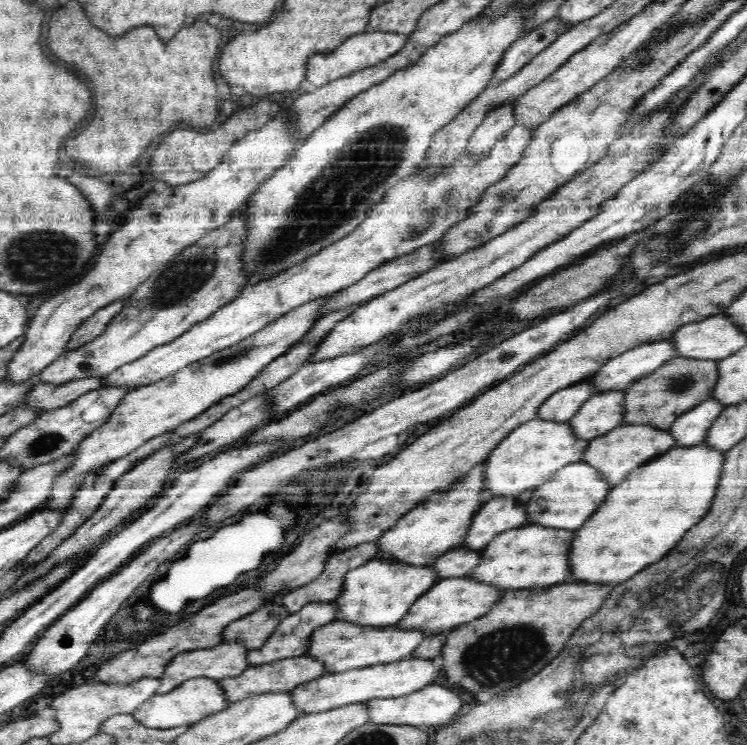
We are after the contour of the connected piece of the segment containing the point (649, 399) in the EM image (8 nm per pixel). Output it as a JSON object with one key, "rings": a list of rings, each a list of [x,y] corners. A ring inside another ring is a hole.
{"rings":[[[676,356],[644,378],[630,383],[623,393],[623,425],[645,425],[668,432],[679,415],[711,398],[718,378],[715,361]]]}

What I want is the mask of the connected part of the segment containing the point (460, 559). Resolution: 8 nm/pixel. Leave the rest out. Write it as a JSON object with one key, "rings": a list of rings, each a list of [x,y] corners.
{"rings":[[[459,548],[436,557],[430,567],[440,578],[460,578],[466,576],[478,564],[478,558],[479,554],[476,552]]]}

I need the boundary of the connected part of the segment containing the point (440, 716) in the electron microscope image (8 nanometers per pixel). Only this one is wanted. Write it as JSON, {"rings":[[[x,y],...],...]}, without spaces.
{"rings":[[[432,683],[423,686],[420,690],[411,691],[411,694],[403,695],[398,698],[372,698],[363,703],[367,709],[368,721],[375,725],[408,725],[420,726],[420,724],[446,724],[454,720],[460,708],[462,699],[451,689]]]}

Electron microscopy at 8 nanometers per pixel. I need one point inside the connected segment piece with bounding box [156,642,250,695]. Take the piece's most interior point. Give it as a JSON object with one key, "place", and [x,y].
{"place":[225,660]}

